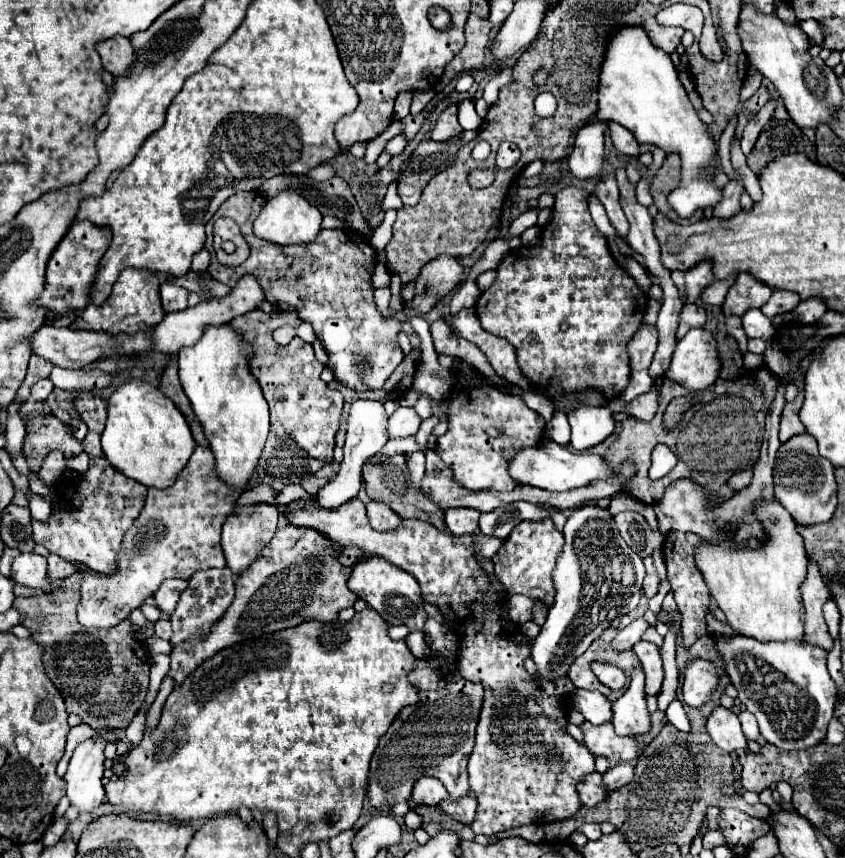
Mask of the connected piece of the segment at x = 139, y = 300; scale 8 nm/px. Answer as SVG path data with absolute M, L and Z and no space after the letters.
M125 269L117 283L113 285L113 293L111 297L105 301L105 305L95 307L95 305L87 305L87 309L79 311L75 323L71 327L81 329L81 331L105 331L105 333L127 333L127 335L135 335L137 331L151 331L161 319L165 317L165 311L161 307L161 299L159 299L159 279L157 275L143 271L143 269Z

